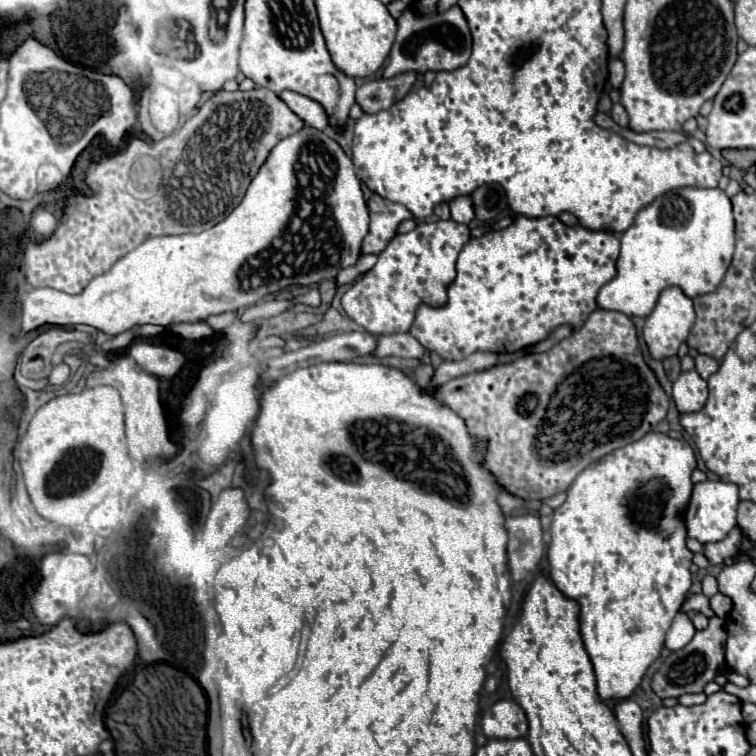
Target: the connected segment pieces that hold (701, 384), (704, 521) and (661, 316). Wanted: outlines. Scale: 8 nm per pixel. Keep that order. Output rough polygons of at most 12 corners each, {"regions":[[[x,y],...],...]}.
{"regions":[[[696,369],[674,383],[672,399],[680,413],[700,411],[708,385]],[[694,485],[684,521],[700,543],[736,527],[738,487]],[[680,287],[660,293],[644,323],[654,359],[672,357],[694,325]]]}

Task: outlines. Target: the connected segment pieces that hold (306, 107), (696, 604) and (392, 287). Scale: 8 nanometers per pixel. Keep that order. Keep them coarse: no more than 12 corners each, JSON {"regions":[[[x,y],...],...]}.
{"regions":[[[282,91],[280,99],[310,127],[326,129],[328,115],[314,99]],[[692,595],[684,601],[682,611],[698,611],[714,617],[706,595]],[[468,225],[396,235],[342,295],[372,335],[446,305]]]}

